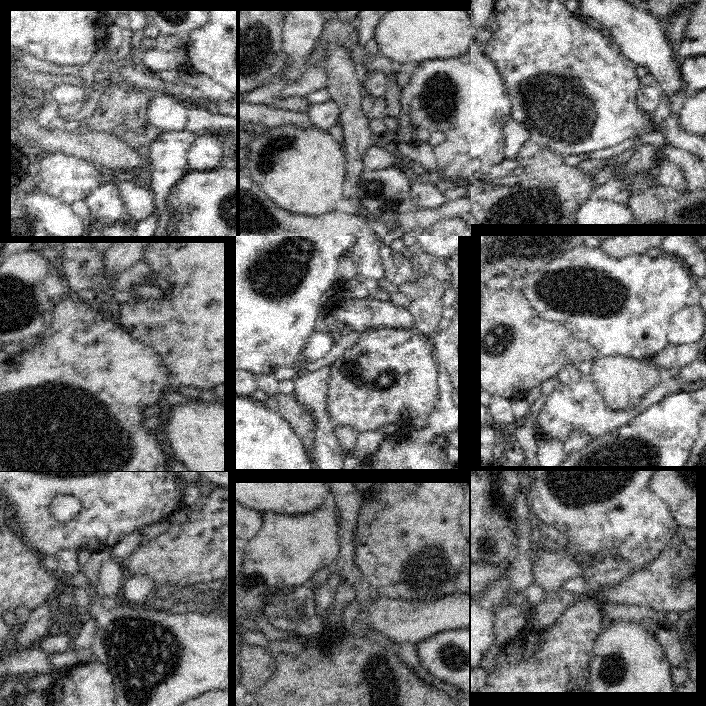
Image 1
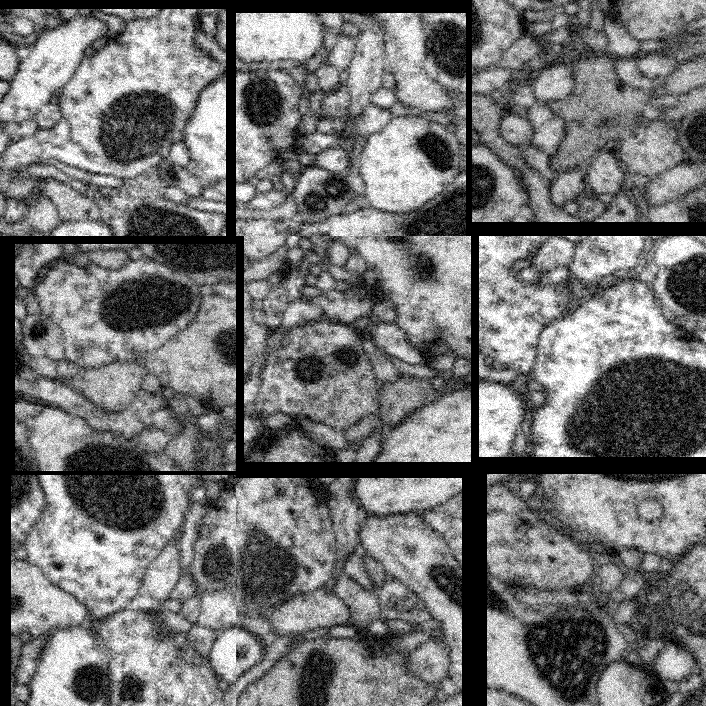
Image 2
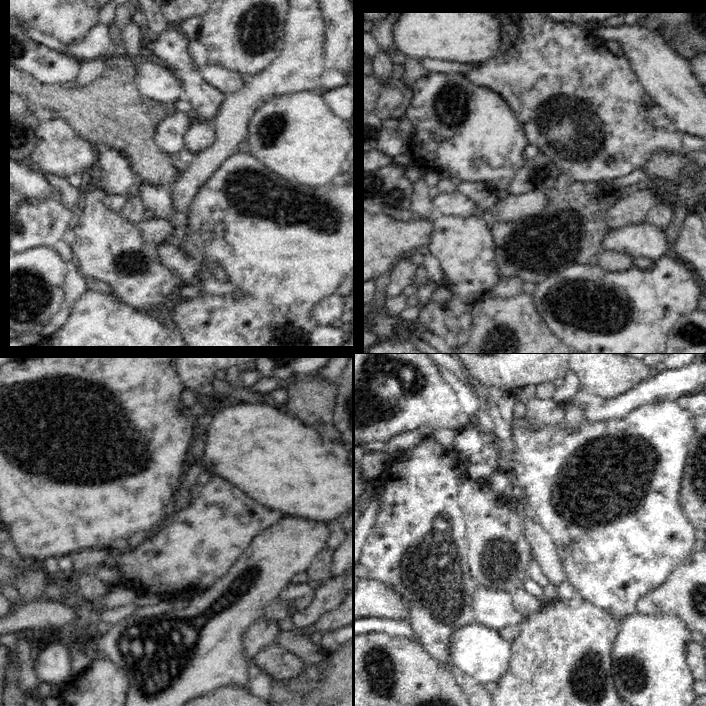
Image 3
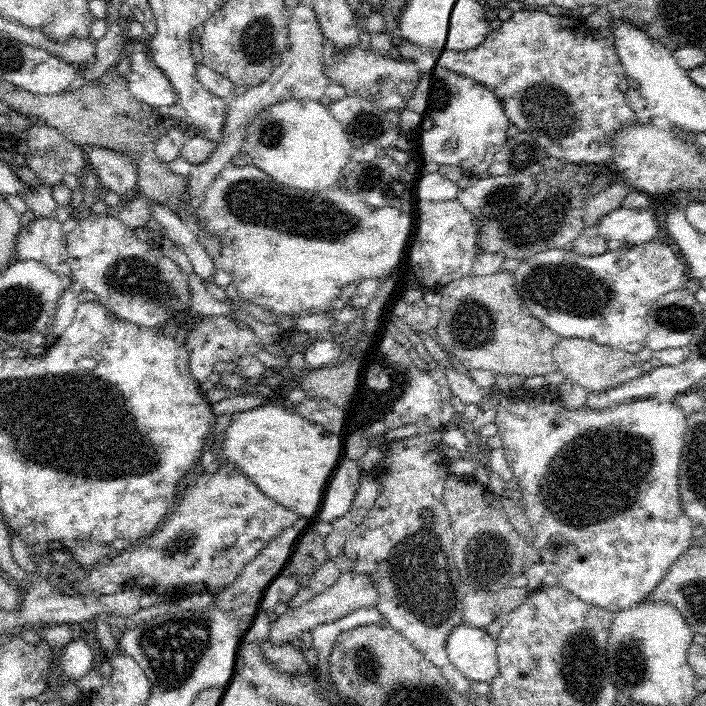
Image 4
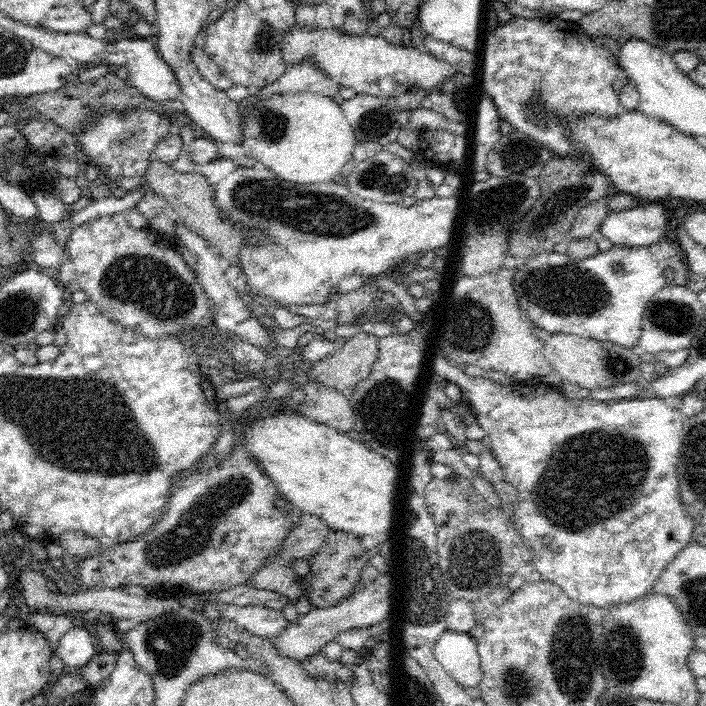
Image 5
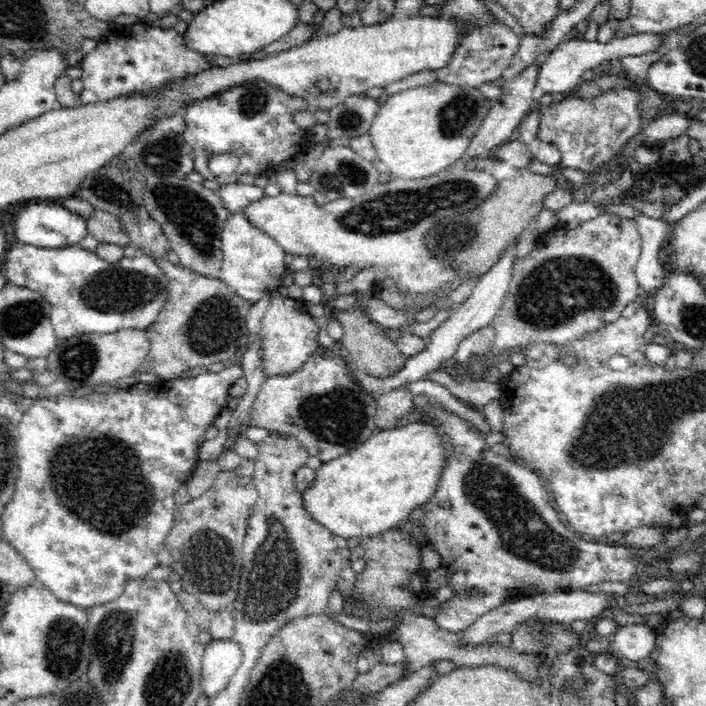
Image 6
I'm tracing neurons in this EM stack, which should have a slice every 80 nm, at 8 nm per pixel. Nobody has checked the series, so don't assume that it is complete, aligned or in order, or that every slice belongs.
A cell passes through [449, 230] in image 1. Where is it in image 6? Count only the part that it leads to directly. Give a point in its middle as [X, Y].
[252, 265]

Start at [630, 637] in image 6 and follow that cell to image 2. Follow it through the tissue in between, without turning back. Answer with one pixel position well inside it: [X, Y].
[673, 664]

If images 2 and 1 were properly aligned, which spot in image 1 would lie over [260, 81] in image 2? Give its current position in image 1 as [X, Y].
[444, 80]

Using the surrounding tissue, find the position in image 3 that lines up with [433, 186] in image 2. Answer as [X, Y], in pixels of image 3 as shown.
[277, 166]

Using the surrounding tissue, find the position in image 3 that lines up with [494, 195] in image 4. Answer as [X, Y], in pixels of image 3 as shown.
[519, 212]

